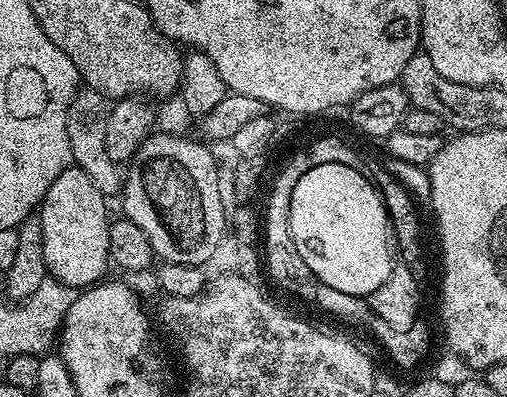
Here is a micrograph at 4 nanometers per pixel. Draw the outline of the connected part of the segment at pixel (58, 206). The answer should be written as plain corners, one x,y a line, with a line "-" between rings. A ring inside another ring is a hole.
77,167
63,168
60,179
45,191
46,198
40,202
40,216
47,274
67,290
81,291
99,284
107,276
106,268
112,265
108,247
112,217
106,214
107,198
96,191
92,179

